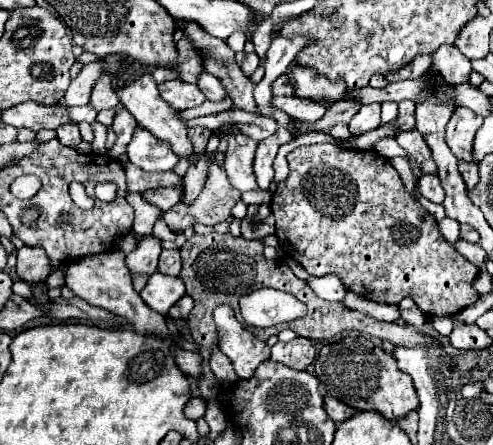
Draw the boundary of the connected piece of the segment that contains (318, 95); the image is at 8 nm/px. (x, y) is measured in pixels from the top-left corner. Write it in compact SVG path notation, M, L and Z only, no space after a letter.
M297 62L289 64L289 82L293 84L293 96L297 98L311 98L317 102L339 102L345 98L345 88L343 80L329 80L327 76L317 76L313 68L305 68Z

